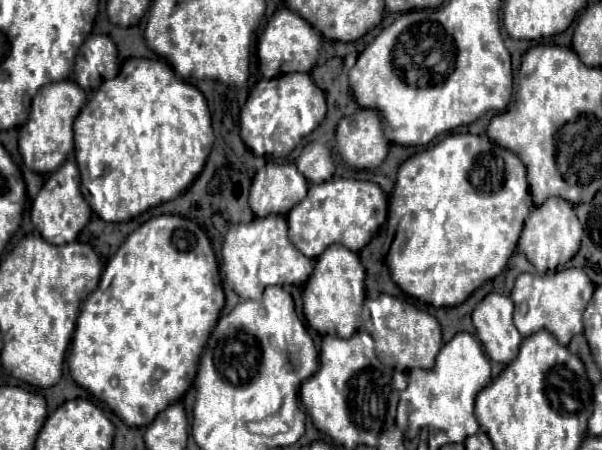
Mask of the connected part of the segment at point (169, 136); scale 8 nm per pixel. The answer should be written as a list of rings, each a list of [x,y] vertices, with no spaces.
[[[149,58],[125,60],[119,76],[104,81],[81,108],[73,130],[75,160],[81,170],[81,194],[105,222],[127,222],[153,206],[177,198],[201,174],[213,146],[211,114],[205,96],[193,84],[181,80],[165,60]]]

